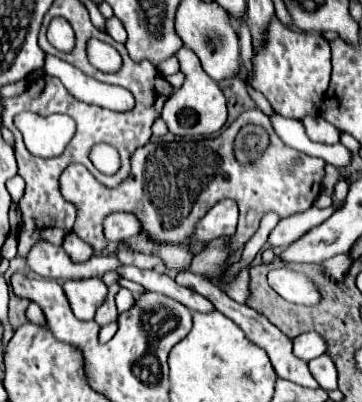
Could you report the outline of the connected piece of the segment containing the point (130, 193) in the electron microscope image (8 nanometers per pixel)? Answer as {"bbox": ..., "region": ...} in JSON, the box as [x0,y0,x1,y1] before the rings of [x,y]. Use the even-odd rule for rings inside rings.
{"bbox":[59,109,323,255],"region":[[[251,109],[241,113],[219,137],[199,141],[147,143],[139,147],[131,155],[129,177],[125,177],[115,189],[101,185],[83,165],[69,165],[59,177],[59,189],[61,195],[77,209],[73,233],[91,243],[95,251],[101,251],[107,245],[101,227],[103,217],[107,217],[107,213],[125,211],[133,213],[137,219],[149,219],[153,235],[163,235],[163,243],[183,245],[187,241],[191,243],[191,253],[199,255],[207,243],[193,241],[191,235],[195,235],[195,225],[217,201],[233,199],[237,201],[239,220],[235,234],[227,243],[227,249],[237,253],[257,233],[265,213],[275,211],[281,219],[285,219],[303,213],[313,205],[321,189],[323,165],[323,159],[287,147],[275,133],[269,117],[259,109]],[[247,123],[263,125],[271,137],[269,149],[253,165],[241,165],[233,157],[233,139]]]}

